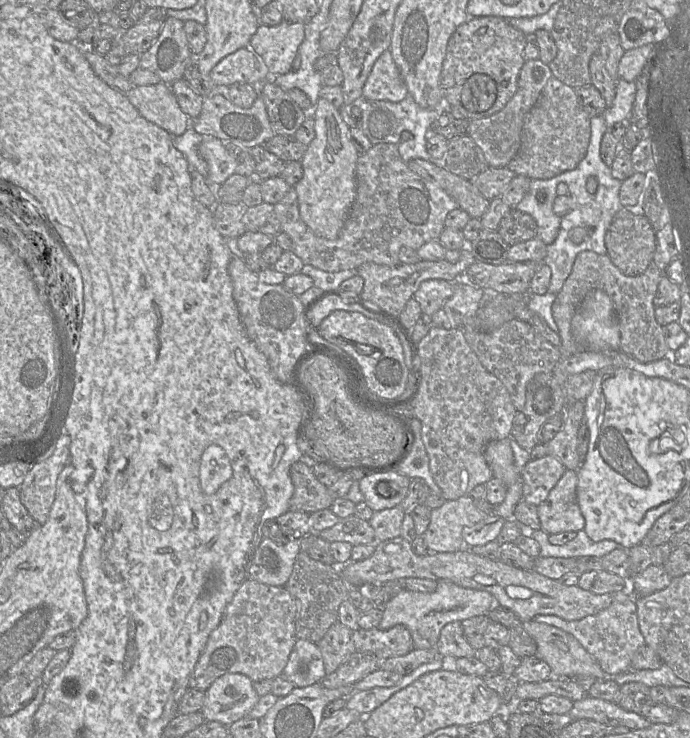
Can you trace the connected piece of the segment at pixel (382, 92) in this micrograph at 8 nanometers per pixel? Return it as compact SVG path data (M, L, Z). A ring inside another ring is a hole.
M388 49L376 60L363 87L363 98L400 102L407 95L407 86Z

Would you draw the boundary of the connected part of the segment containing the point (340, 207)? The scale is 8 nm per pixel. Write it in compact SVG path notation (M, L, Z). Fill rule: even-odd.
M319 98L308 116L313 116L315 120L315 138L301 160L303 177L294 186L299 213L315 235L334 240L342 230L356 199L356 165L359 153L351 141L350 128L339 110L328 100Z

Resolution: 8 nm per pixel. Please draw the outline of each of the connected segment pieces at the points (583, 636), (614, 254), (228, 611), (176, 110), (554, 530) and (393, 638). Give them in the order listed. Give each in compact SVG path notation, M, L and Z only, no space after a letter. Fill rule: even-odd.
M629 584L626 590L606 594L612 594L614 601L597 614L574 621L567 621L554 615L538 615L534 620L571 634L597 660L604 673L616 675L630 669L632 656L645 645L645 640L639 628L635 597Z
M638 210L620 212L606 232L607 255L627 276L642 274L653 261L656 231Z
M246 579L227 605L217 628L210 633L189 678L189 688L206 691L217 678L227 673L244 674L254 682L282 674L298 640L298 613L299 602L284 586Z
M162 81L133 87L126 96L144 119L173 137L182 135L191 126L193 120L182 111L169 85Z
M566 469L548 497L538 506L541 529L551 534L578 532L585 527L577 497L578 474Z
M395 625L387 630L378 627L358 629L352 633L355 651L380 659L403 656L414 649L411 634L403 625Z

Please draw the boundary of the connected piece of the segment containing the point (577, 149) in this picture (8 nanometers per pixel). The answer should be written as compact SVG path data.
M552 76L537 103L525 116L520 151L507 168L530 179L550 179L575 169L588 150L590 119L580 105L575 89Z

